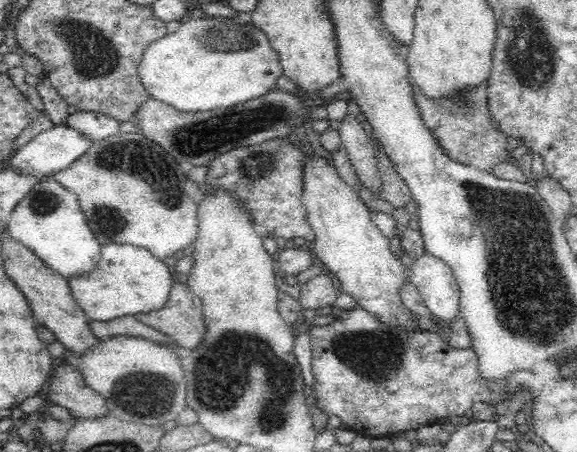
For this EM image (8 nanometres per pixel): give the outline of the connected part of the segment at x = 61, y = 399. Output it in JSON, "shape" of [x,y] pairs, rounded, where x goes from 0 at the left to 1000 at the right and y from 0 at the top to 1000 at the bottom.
{"shape":[[[121,805],[106,808],[94,821],[76,869],[83,894],[116,903],[139,929],[189,914],[177,874],[151,854],[137,814]]]}

